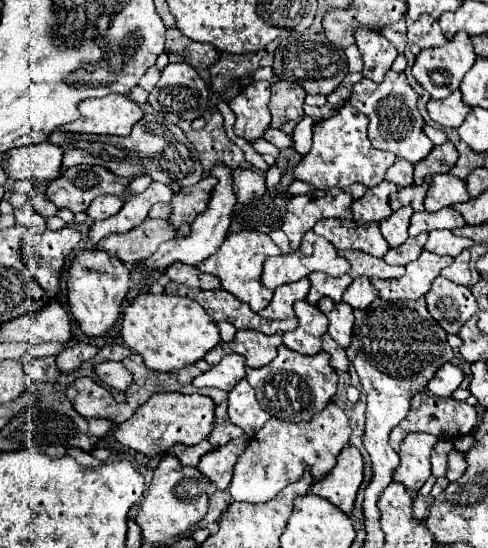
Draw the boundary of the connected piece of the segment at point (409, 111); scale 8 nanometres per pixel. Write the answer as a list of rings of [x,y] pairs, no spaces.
[[[389,70],[385,80],[379,84],[367,78],[359,80],[353,86],[349,104],[357,106],[357,110],[361,110],[369,118],[369,140],[375,148],[389,150],[413,164],[423,160],[433,150],[435,144],[423,132],[425,122],[417,110],[417,92],[411,88],[405,72]]]

